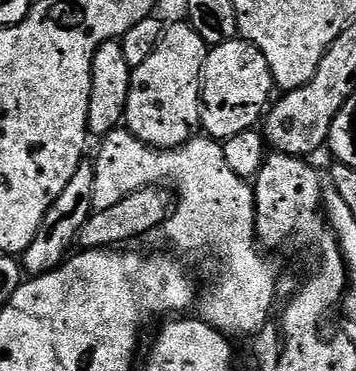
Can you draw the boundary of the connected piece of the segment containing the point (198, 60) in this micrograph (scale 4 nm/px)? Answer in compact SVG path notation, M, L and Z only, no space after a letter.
M181 20L166 29L159 48L155 48L155 56L150 56L144 64L132 67L124 125L144 146L154 146L156 150L174 150L184 142L190 142L202 129L201 77L205 75L205 61L210 49L203 36L199 36L199 32L195 32L188 21Z

